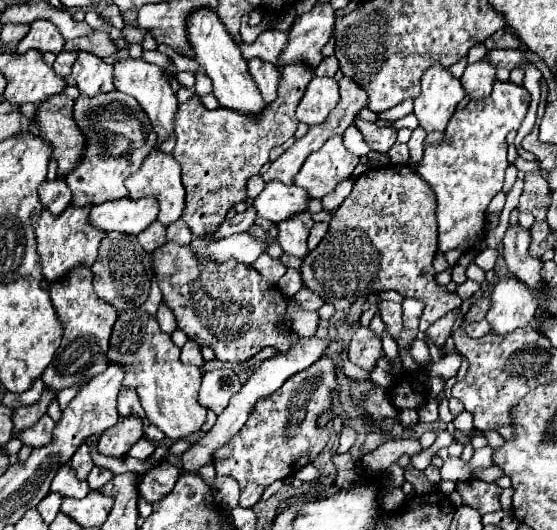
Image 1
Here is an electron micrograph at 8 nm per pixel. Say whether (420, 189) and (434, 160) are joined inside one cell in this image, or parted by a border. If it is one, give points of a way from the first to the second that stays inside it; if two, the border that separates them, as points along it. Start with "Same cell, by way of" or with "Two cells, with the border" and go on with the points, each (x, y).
Two cells, with the border (416, 169), (416, 172), (432, 186), (433, 191), (436, 193), (438, 251)

